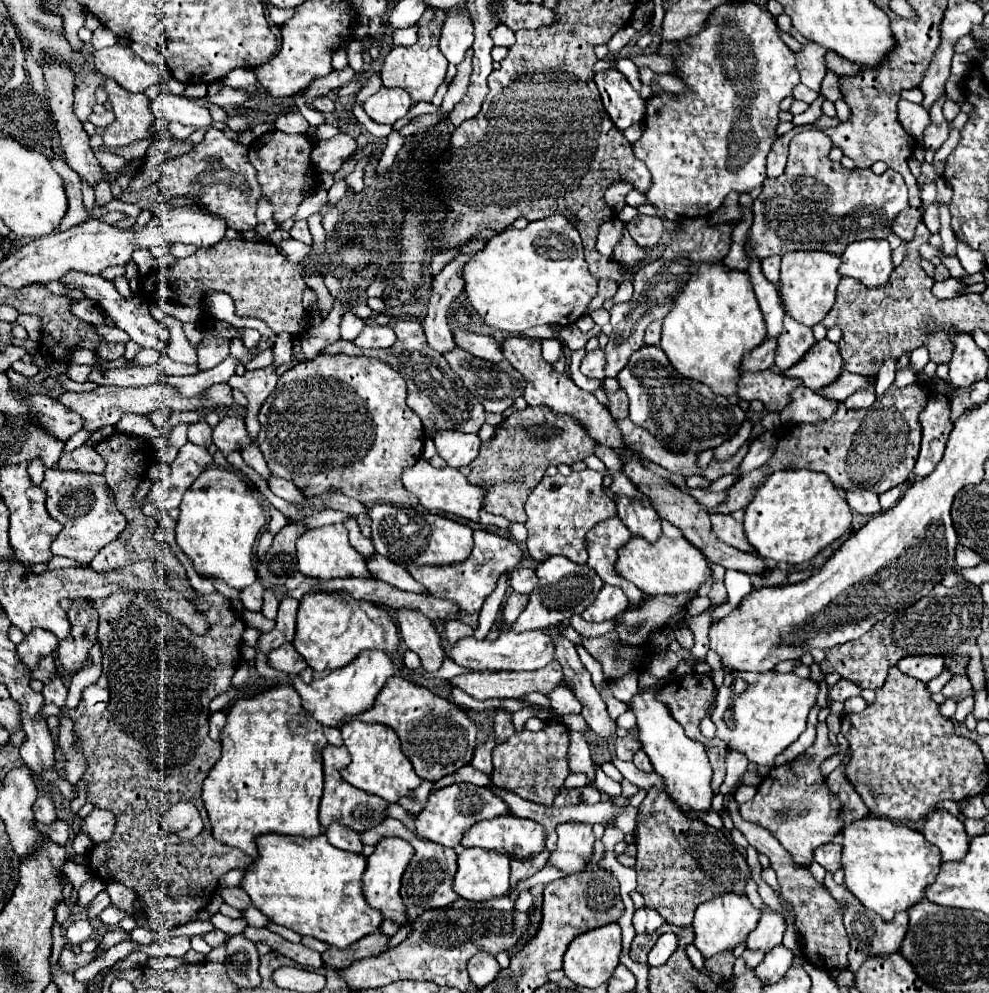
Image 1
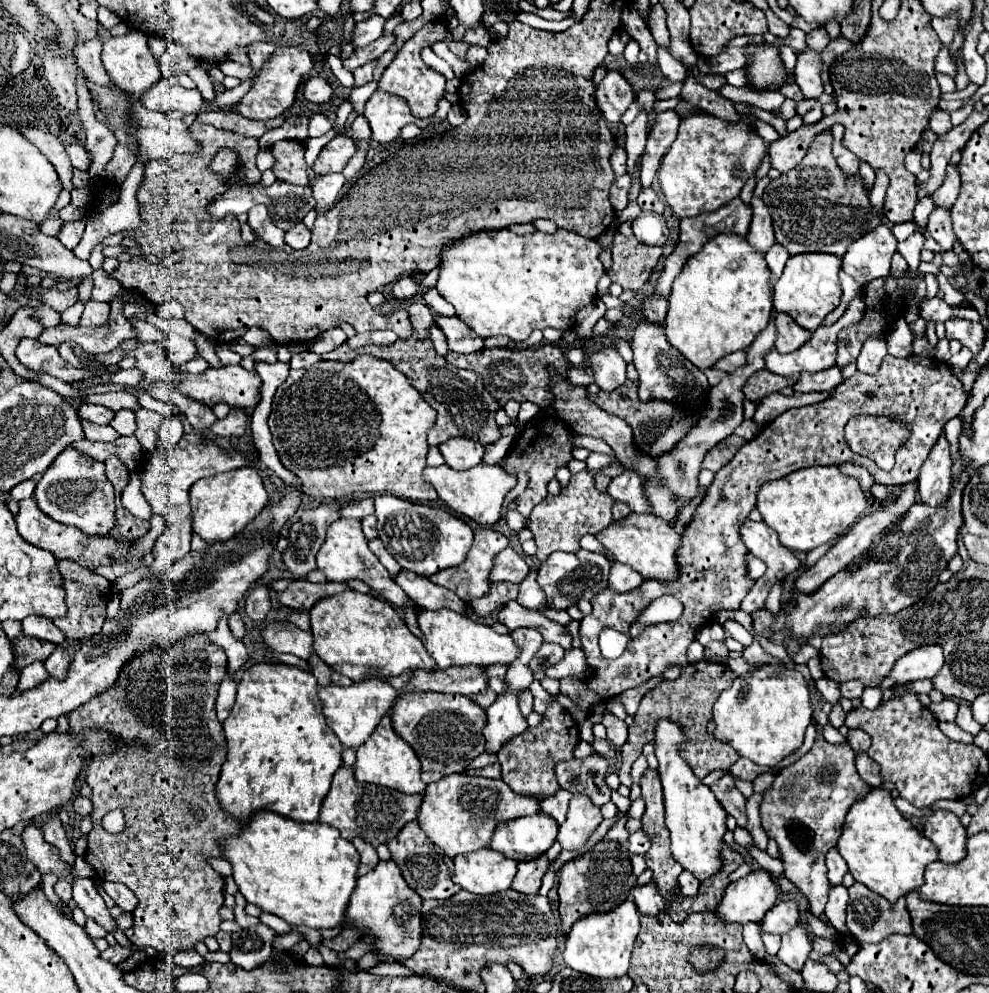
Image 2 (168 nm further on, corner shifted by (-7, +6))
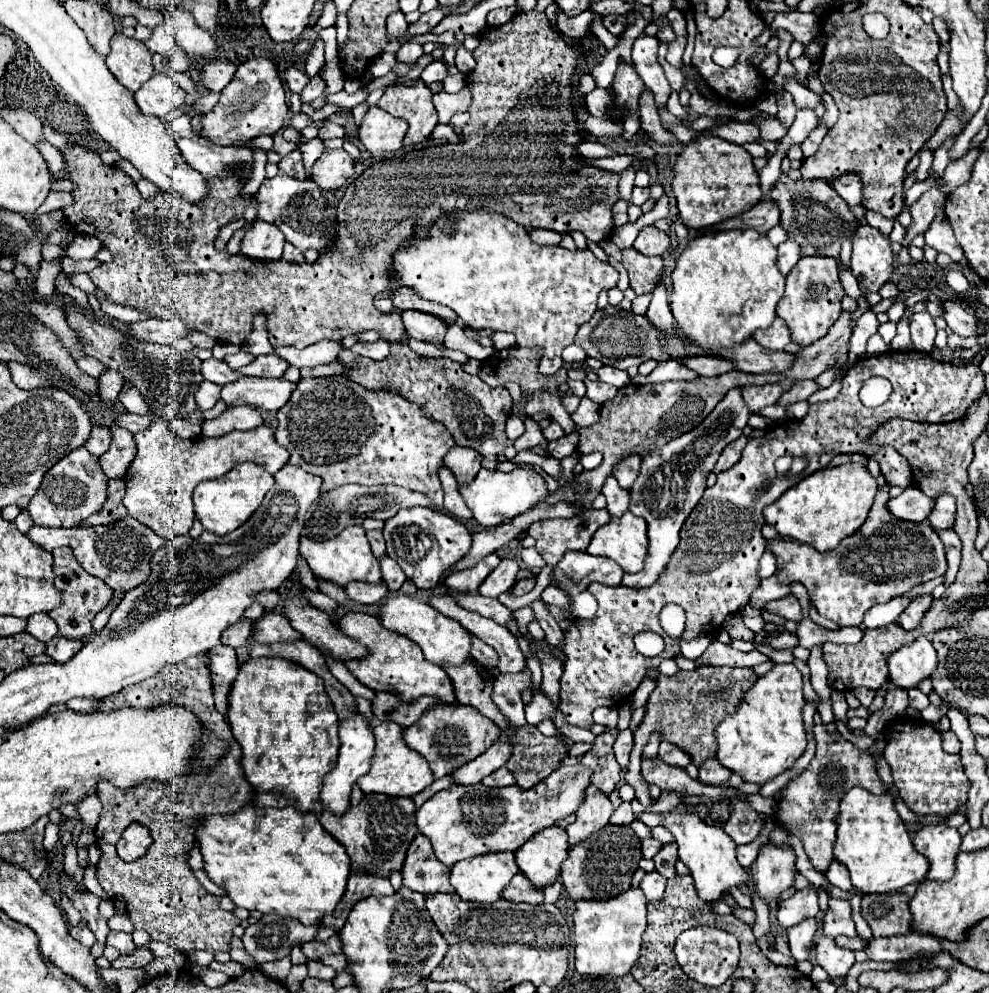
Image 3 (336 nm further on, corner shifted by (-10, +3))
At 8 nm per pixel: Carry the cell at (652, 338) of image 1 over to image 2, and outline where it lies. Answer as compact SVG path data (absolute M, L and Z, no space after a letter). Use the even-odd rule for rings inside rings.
M644 297L640 307L642 307L642 317L644 319L662 323L664 317L666 317L666 311L668 311L668 301L662 299L662 297Z

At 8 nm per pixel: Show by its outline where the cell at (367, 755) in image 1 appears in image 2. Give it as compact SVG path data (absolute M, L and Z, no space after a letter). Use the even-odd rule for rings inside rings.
M388 715L378 723L372 737L356 751L356 763L354 763L356 781L384 785L400 793L422 793L426 789L426 783L422 783L420 773L422 769L414 749L402 737L398 737L398 733L392 727L392 719Z

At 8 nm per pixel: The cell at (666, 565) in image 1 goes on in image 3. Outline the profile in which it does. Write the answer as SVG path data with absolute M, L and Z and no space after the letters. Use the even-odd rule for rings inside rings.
M623 514L620 518L612 517L611 522L593 534L587 552L615 560L625 572L641 572L647 548L647 522L633 514Z

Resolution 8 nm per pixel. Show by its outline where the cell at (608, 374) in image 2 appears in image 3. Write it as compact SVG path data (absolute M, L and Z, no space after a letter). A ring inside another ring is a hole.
M588 378L584 380L584 383L586 385L586 396L589 396L597 404L613 400L613 396L617 394L617 386L607 386L603 382L591 381Z

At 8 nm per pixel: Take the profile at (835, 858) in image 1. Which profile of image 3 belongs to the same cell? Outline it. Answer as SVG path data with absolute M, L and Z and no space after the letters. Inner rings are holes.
M837 860L831 862L831 866L829 866L829 870L827 870L825 876L829 878L829 882L833 886L837 886L841 890L851 890L853 888L851 886L851 880L849 880L849 870L841 862L837 862Z

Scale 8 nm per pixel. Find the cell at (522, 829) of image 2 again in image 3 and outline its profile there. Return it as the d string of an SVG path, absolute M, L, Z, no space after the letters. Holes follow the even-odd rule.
M559 826L543 828L533 834L515 852L515 862L519 870L537 886L543 888L559 876L561 862L567 858L567 832Z

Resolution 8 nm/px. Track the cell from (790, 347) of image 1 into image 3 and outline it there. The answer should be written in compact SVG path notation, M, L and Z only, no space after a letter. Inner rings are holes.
M775 318L771 328L767 328L765 332L755 332L753 338L757 338L757 342L767 350L785 350L785 346L791 342L791 332L785 320Z

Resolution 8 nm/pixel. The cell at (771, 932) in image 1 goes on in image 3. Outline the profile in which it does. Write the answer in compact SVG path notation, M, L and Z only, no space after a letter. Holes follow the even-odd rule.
M797 890L795 896L781 902L777 910L777 920L779 920L779 926L791 928L803 922L805 918L815 918L817 914L819 914L817 894L811 890Z

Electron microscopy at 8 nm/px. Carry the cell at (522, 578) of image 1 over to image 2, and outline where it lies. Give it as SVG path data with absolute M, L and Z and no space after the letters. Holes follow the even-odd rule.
M506 547L502 553L498 553L498 557L494 557L490 583L500 583L500 581L520 583L528 575L528 571L530 567L524 563L524 559L512 547Z

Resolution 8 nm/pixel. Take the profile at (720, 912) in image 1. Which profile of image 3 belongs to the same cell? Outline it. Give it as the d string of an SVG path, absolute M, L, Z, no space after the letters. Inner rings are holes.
M761 846L757 860L751 864L753 898L779 900L779 894L793 886L795 870L795 852L789 846Z

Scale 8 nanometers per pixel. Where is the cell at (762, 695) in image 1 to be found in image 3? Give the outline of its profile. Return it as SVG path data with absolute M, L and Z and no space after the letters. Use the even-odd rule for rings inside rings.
M781 664L781 666L773 666L771 672L767 672L765 676L761 676L743 696L743 700L739 702L737 710L733 714L727 714L721 724L715 730L715 738L717 738L717 758L721 762L721 766L741 774L747 782L755 782L755 784L765 784L767 780L775 778L777 774L785 772L787 768L791 768L795 764L797 758L801 758L801 754L807 748L807 738L805 738L805 728L803 728L803 716L801 710L805 706L803 700L803 678L801 672L793 666L793 664Z

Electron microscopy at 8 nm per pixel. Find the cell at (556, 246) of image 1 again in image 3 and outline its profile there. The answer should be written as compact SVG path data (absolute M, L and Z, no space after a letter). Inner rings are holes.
M455 210L451 214L445 212L445 216L441 216L441 220L437 220L437 224L433 224L433 230L431 228L429 230L417 228L417 238L399 248L399 252L395 256L395 278L397 278L399 286L411 286L421 298L449 306L467 326L471 326L475 330L491 328L493 332L513 332L515 338L517 338L517 346L525 346L525 348L543 346L545 356L539 362L539 372L541 374L553 374L563 366L563 360L561 360L563 348L573 344L573 338L575 338L579 326L589 322L589 318L595 314L595 310L597 310L597 306L595 306L597 304L597 294L601 290L613 288L617 284L619 272L609 262L601 262L599 258L595 258L595 254L591 250L567 250L563 246L539 246L539 244L535 244L535 242L531 242L527 238L525 228L521 228L519 224L515 224L513 220L509 220L505 216L497 216L495 212L477 212L477 210L461 212L461 210Z

